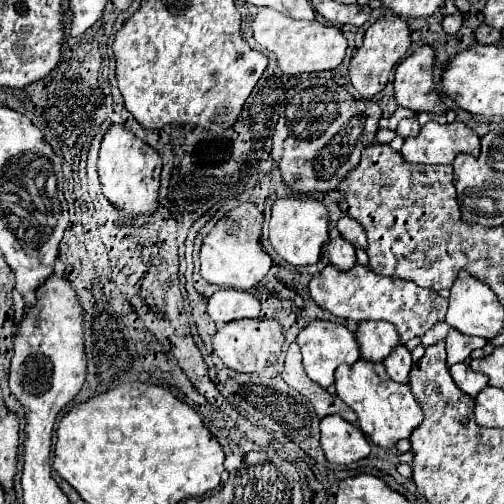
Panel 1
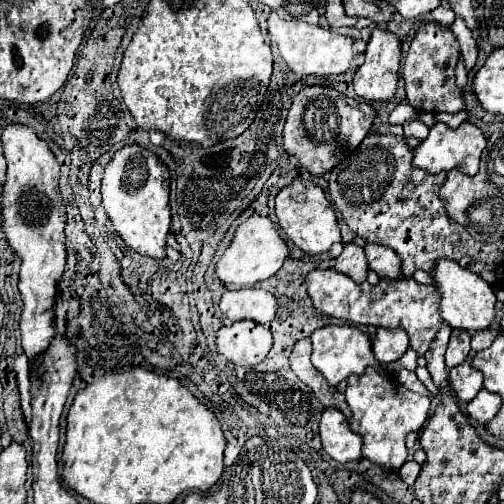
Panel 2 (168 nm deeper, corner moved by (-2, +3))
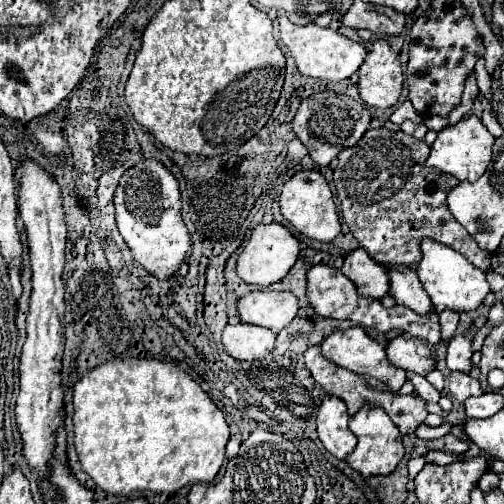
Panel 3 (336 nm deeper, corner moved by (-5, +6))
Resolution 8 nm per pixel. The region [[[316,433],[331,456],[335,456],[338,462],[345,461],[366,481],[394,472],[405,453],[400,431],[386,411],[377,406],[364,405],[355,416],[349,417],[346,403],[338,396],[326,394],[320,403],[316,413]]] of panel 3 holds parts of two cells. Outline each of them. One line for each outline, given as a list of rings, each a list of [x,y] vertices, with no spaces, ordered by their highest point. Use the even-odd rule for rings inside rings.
[[[325,395],[316,413],[316,433],[327,450],[335,459],[345,461],[355,448],[357,439],[349,428],[347,405],[338,396]]]
[[[364,405],[355,416],[349,417],[349,428],[357,439],[355,448],[351,449],[350,455],[346,455],[345,463],[349,468],[366,481],[394,472],[404,456],[405,448],[399,429],[386,411],[377,406]]]

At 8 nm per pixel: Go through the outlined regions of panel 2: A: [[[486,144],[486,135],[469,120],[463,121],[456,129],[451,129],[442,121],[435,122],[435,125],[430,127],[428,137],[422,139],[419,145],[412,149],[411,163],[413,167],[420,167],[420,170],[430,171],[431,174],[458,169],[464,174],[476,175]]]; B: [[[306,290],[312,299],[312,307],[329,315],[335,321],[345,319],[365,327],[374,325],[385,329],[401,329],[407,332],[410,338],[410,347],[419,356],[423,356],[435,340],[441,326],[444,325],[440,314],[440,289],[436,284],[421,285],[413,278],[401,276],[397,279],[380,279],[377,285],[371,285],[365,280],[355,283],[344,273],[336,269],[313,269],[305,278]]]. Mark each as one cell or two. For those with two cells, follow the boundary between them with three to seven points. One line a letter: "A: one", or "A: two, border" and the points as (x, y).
A: one
B: one

